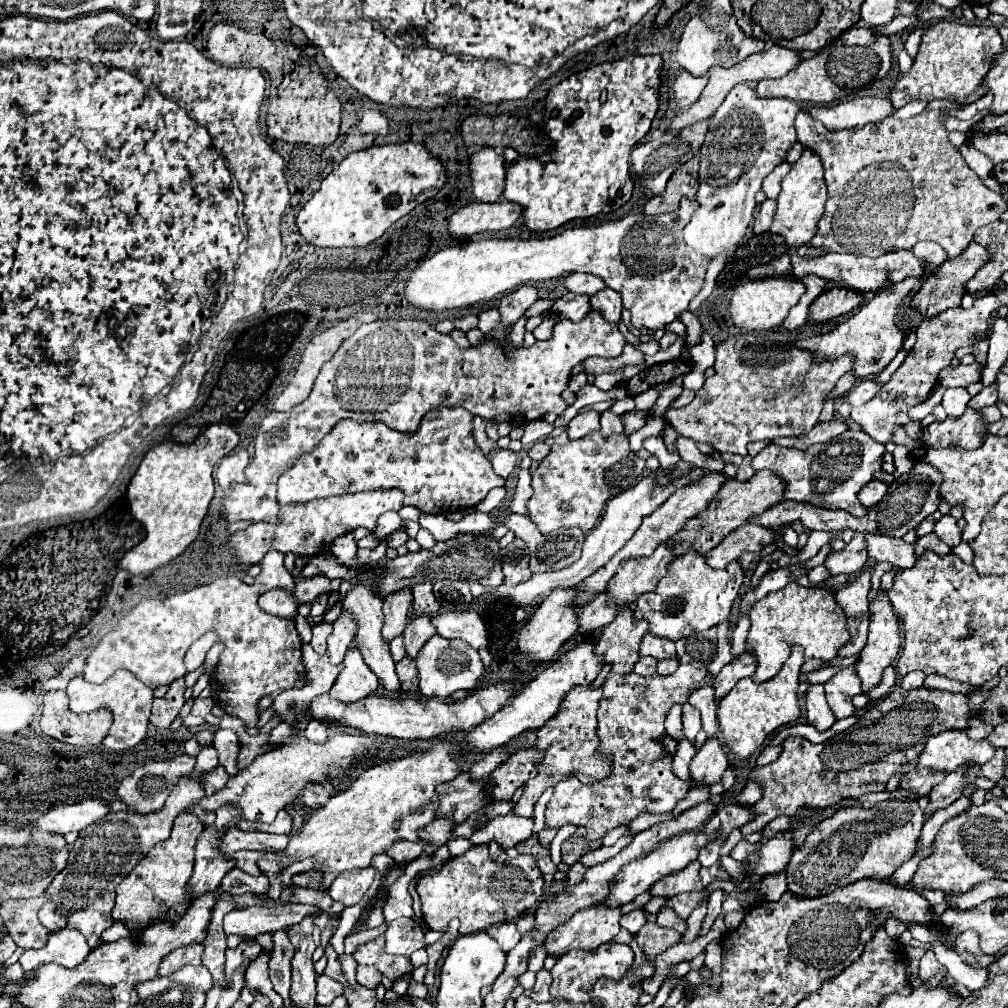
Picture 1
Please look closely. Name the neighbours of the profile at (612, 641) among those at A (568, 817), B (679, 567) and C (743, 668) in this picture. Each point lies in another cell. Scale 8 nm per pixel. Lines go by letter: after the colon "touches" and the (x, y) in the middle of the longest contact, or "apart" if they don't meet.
A: touches (620, 674)
B: touches (639, 621)
C: apart

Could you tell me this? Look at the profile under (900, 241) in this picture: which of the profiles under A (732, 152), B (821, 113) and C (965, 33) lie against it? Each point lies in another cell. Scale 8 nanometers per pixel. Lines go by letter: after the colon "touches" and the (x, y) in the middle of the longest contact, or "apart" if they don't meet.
A: touches (794, 124)
B: touches (844, 128)
C: touches (977, 99)

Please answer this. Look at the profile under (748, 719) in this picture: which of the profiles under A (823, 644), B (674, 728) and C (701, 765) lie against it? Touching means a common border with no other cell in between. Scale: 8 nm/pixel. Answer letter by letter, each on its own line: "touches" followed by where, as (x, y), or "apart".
A: touches (782, 664)
B: apart
C: touches (723, 745)

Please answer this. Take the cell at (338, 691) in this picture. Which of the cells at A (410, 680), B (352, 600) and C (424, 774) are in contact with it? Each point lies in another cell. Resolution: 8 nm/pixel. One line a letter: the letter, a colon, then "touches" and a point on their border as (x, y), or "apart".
A: apart
B: touches (368, 665)
C: apart

